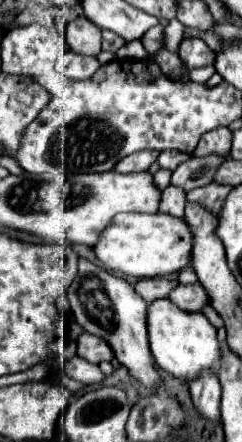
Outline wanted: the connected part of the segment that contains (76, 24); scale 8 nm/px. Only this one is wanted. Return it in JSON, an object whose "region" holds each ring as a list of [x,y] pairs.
{"region":[[[76,18],[66,26],[66,42],[72,52],[84,56],[98,56],[102,52],[100,28],[88,18]]]}

